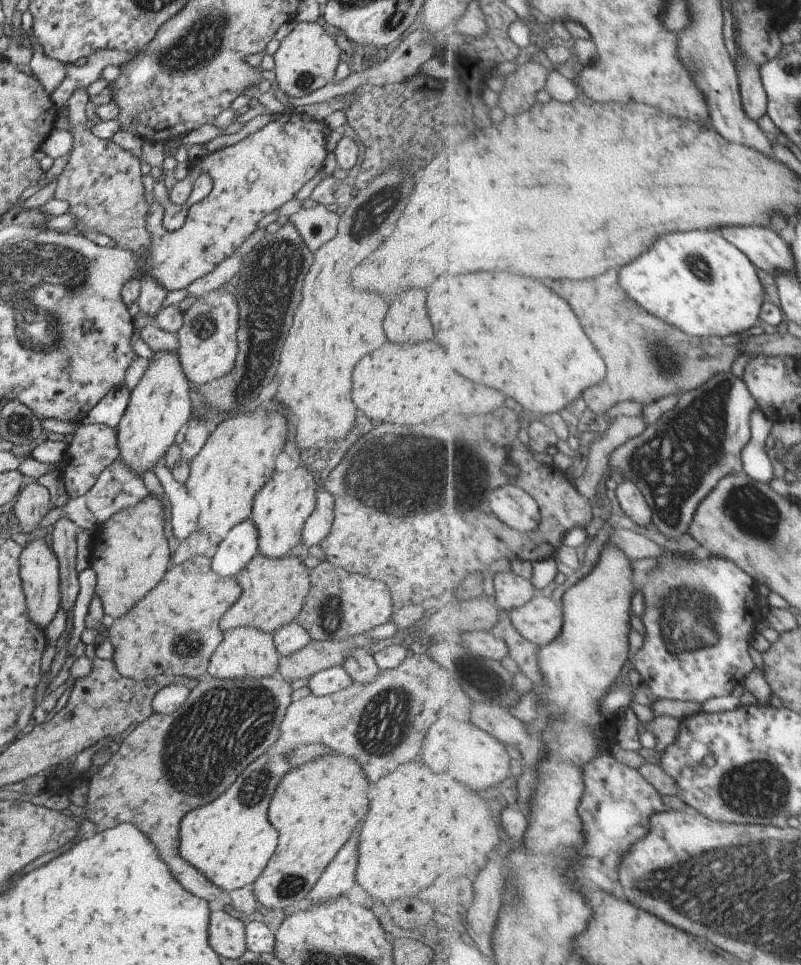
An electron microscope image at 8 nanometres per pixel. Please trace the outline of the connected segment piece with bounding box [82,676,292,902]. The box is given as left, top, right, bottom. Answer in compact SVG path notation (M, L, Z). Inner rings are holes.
M279 676L243 677L194 682L180 707L171 714L151 713L138 723L122 740L117 751L91 776L87 788L87 806L83 814L98 822L103 816L117 816L119 822L135 824L155 844L157 852L163 854L163 862L169 866L173 878L186 891L207 902L217 900L224 892L206 879L198 870L185 862L178 854L178 830L184 814L220 795L247 764L261 756L277 740L280 722L291 700L289 682Z

